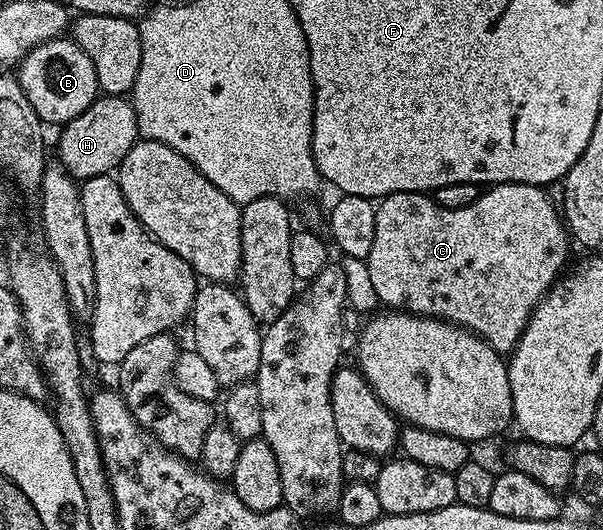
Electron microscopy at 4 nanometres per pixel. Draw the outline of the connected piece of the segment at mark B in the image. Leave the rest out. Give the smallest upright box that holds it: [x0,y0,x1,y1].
[17,39,101,126]

